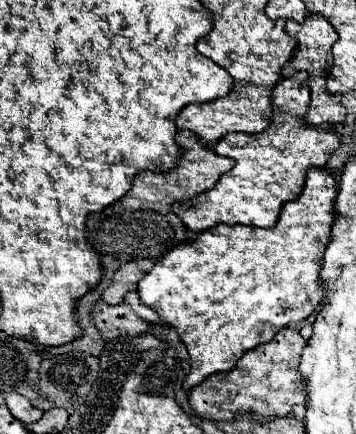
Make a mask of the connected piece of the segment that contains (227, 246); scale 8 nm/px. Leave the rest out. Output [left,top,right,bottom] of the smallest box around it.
[138,167,338,391]

